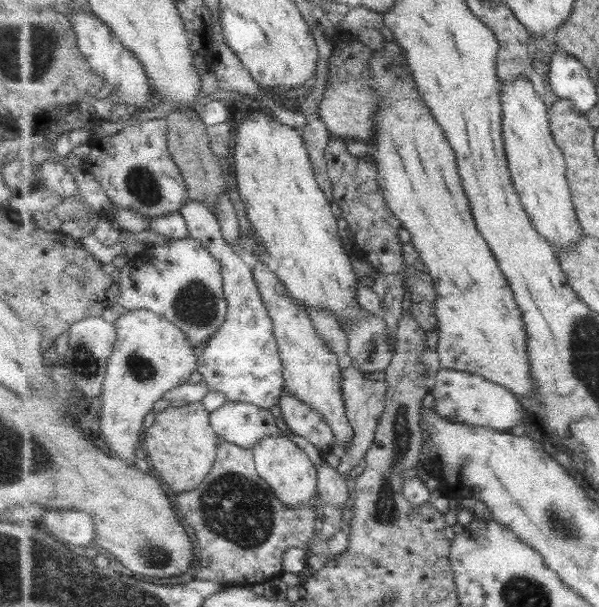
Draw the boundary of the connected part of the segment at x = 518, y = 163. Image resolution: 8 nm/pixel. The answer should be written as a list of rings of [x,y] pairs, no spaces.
[[[517,78],[501,84],[503,106],[503,131],[506,156],[522,205],[526,207],[538,233],[551,239],[556,251],[575,245],[581,237],[581,225],[573,205],[570,181],[567,180],[567,161],[550,128],[550,110],[539,97],[533,83],[527,78]]]

